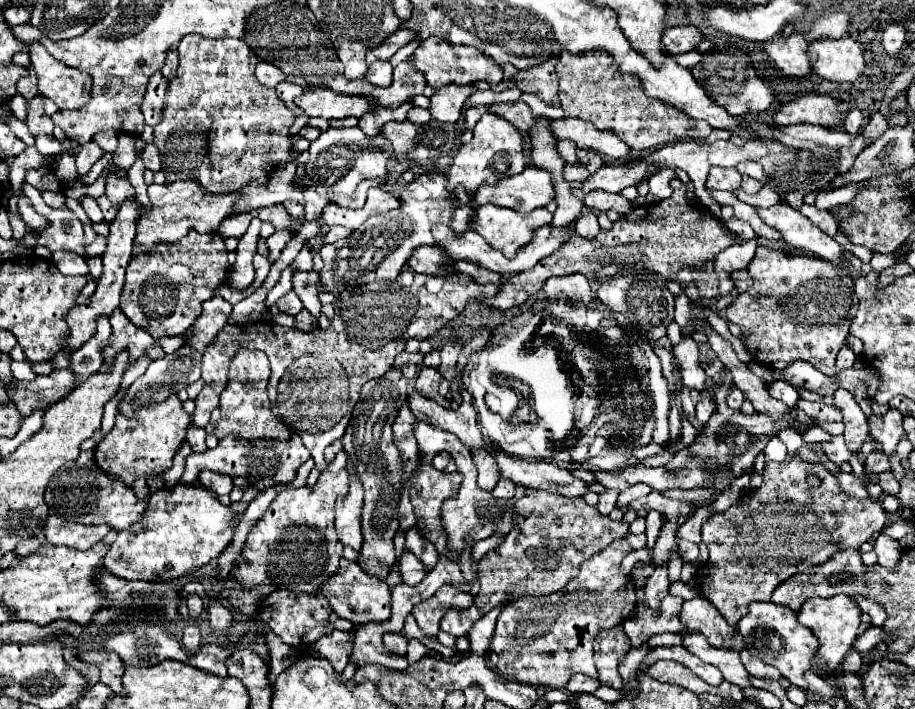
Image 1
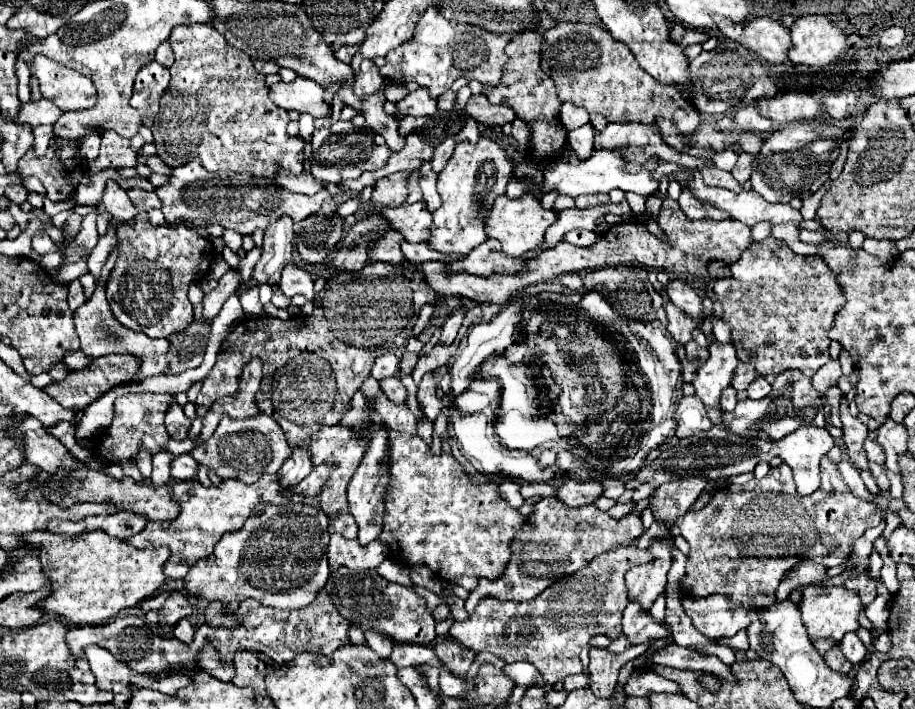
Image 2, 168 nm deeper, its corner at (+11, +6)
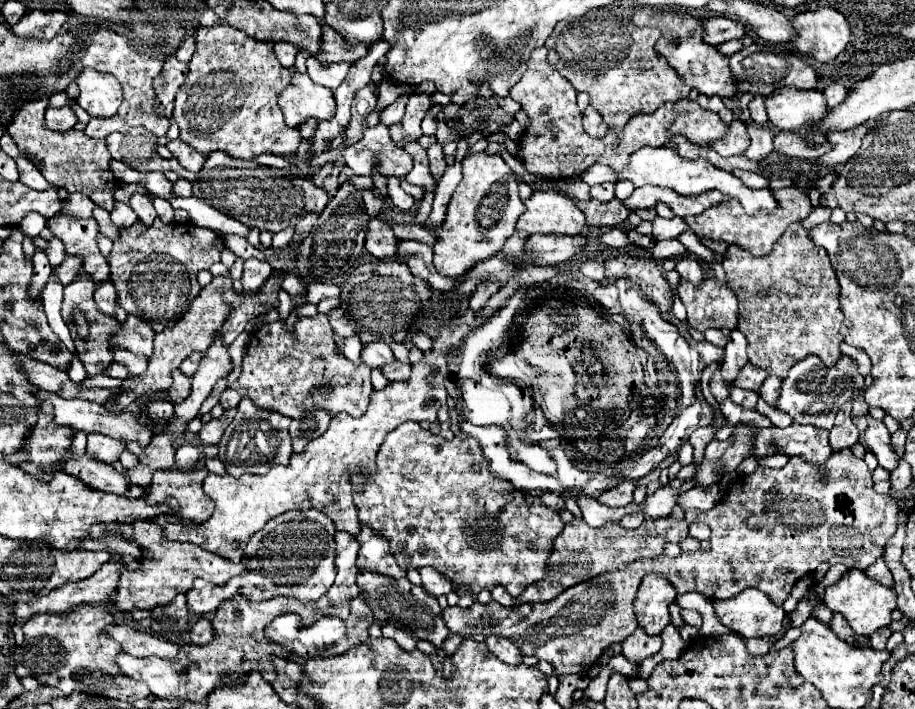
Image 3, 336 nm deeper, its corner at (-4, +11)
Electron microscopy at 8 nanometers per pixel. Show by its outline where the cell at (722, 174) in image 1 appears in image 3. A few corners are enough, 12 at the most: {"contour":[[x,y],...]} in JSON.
{"contour":[[733,170],[751,188],[767,188],[769,180],[757,172]]}

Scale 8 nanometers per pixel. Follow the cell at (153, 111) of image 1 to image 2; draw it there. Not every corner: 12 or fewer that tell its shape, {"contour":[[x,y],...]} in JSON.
{"contour":[[152,61],[134,81],[132,107],[152,127],[170,71]]}

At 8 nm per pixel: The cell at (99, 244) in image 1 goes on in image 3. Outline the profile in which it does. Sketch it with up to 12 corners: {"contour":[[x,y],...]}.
{"contour":[[117,202],[111,220],[129,228],[137,216],[127,204]]}

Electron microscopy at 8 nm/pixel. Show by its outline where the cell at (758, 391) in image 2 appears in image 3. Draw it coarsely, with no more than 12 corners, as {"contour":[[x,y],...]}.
{"contour":[[769,376],[759,396],[773,404],[779,396],[781,378]]}

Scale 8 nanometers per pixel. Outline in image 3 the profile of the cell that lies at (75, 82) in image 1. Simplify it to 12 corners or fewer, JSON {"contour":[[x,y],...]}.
{"contour":[[85,68],[77,102],[89,116],[113,116],[123,92],[111,74]]}

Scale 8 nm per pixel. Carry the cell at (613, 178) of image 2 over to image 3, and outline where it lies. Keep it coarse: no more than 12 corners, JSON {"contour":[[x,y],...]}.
{"contour":[[643,146],[615,172],[681,196],[719,190],[745,212],[773,212],[769,188],[747,188],[705,158]]}

